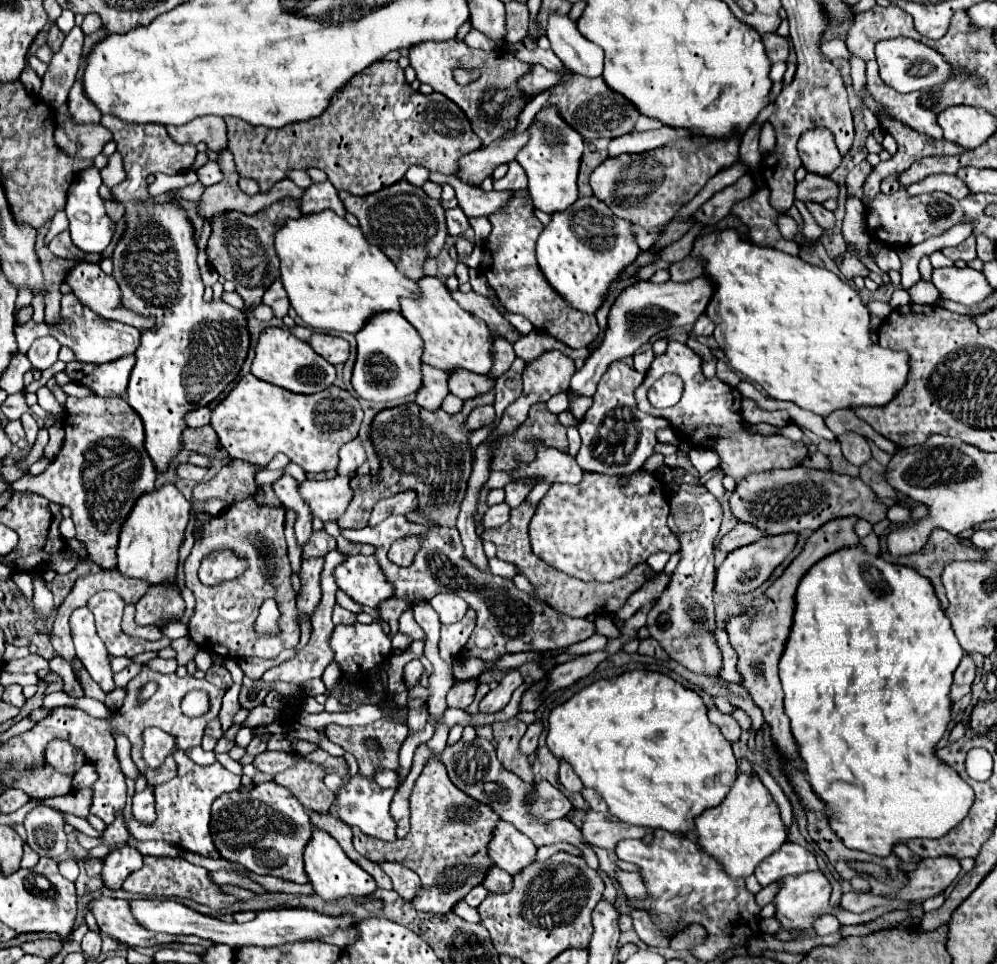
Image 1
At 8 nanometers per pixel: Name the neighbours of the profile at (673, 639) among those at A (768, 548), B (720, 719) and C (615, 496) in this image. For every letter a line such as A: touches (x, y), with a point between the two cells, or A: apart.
A: touches (715, 580)
B: apart
C: touches (670, 528)

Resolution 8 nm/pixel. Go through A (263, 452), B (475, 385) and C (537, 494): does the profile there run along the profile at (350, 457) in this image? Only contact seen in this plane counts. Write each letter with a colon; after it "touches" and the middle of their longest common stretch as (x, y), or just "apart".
A: touches (340, 448)
B: apart
C: apart

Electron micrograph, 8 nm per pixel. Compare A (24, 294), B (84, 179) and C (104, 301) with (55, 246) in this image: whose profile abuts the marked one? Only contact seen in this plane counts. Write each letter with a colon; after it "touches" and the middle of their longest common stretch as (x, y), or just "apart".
A: apart
B: touches (80, 248)
C: touches (87, 262)

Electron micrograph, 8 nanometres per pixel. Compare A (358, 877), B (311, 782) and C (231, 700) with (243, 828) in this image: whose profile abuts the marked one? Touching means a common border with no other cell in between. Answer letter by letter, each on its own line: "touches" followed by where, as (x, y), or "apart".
A: touches (303, 857)
B: touches (292, 794)
C: apart

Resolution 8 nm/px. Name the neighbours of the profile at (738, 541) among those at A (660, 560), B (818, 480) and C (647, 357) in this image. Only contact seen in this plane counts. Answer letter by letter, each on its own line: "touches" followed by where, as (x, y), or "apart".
A: apart
B: touches (752, 526)
C: apart

